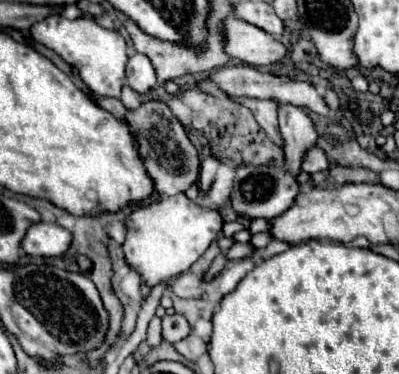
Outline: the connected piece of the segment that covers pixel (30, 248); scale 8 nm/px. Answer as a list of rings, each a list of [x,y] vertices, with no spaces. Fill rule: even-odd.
[[[36,222],[22,238],[22,248],[30,256],[62,256],[72,234],[56,222]]]

